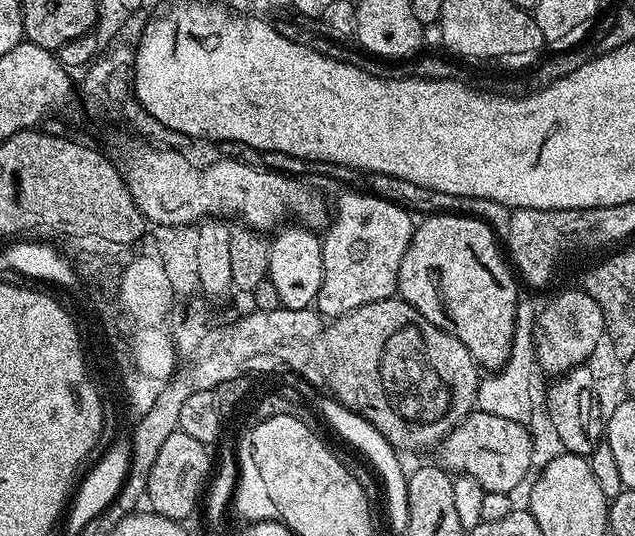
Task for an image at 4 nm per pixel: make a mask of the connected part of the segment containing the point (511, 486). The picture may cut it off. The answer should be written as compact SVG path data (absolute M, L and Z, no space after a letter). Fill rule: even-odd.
M475 409L441 441L441 466L451 473L476 477L485 491L517 492L534 459L534 443L526 430L527 424L508 421L508 417L496 417L496 413L491 411Z

